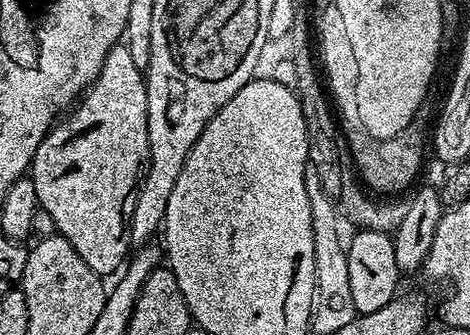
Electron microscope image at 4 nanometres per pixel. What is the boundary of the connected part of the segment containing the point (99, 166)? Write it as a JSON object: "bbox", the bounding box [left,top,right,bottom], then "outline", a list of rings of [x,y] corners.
{"bbox":[31,44,149,276],"outline":[[[124,44],[113,46],[99,76],[79,101],[45,133],[33,157],[31,177],[38,207],[51,212],[55,228],[83,256],[83,264],[102,276],[116,275],[126,265],[131,249],[131,218],[137,191],[149,169],[147,88],[142,70]]]}

